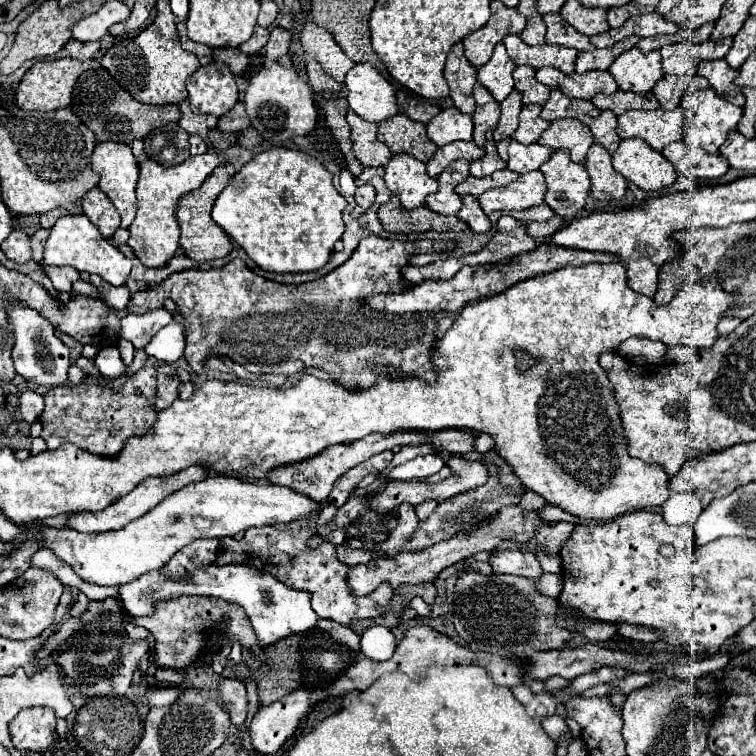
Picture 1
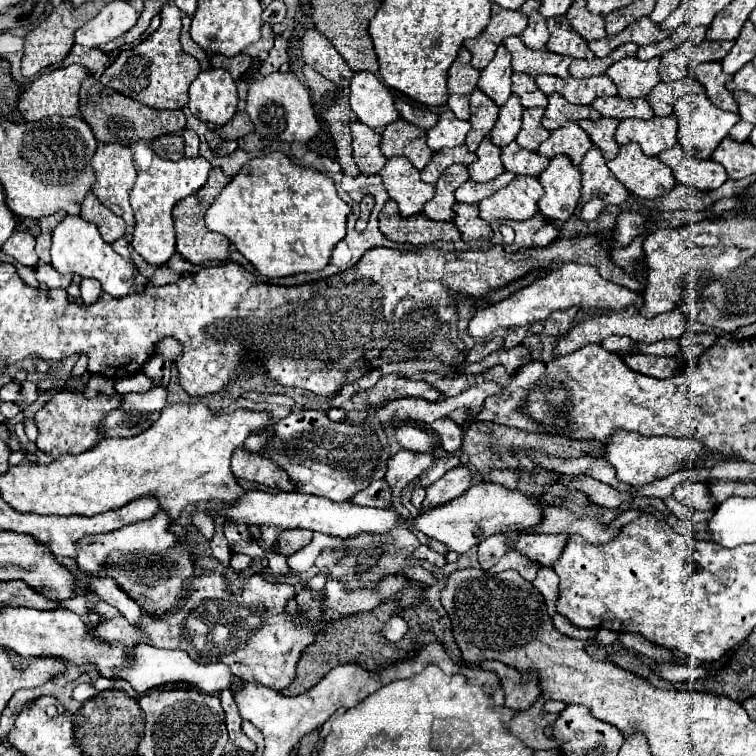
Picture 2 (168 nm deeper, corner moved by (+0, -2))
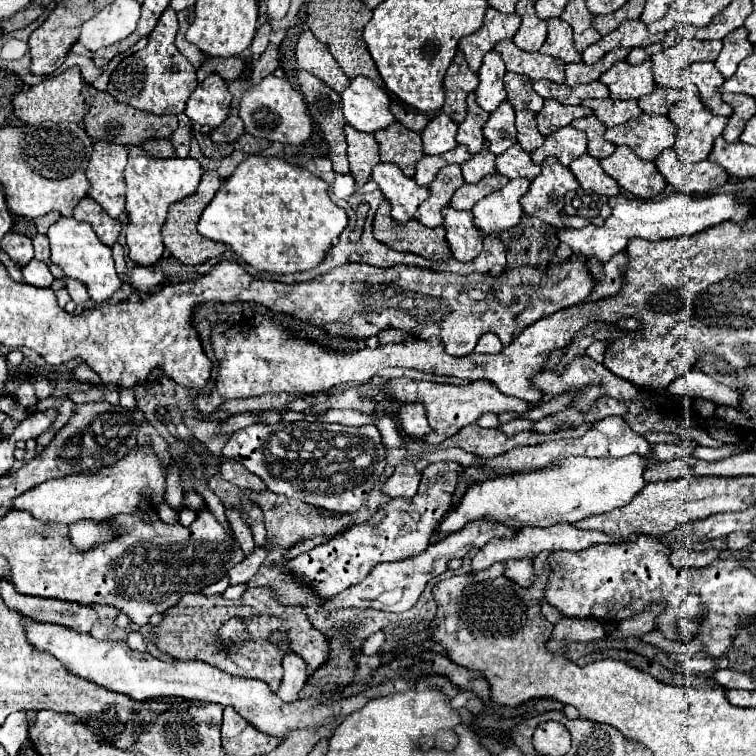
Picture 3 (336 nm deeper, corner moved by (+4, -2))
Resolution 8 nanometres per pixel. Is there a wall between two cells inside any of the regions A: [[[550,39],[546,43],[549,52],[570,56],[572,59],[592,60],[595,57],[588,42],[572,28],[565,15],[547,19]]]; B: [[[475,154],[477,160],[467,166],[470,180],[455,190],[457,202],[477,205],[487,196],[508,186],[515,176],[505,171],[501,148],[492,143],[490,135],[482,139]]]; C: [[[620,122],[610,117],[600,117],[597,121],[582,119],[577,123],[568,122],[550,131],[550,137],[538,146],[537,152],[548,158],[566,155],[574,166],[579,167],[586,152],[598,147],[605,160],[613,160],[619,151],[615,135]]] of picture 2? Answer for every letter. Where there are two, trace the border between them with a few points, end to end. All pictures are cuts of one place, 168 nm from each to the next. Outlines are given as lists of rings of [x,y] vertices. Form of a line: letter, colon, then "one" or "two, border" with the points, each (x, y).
A: one
B: two, border (504, 171), (488, 181), (478, 182), (470, 179)
C: two, border (577, 122), (587, 134), (594, 146)

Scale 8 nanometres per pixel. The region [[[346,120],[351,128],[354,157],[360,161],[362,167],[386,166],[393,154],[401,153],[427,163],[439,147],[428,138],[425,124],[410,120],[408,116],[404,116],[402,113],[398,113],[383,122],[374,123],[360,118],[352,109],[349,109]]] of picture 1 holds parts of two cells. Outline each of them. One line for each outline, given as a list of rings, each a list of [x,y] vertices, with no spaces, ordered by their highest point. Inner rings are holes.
[[[352,109],[347,112],[346,120],[351,128],[354,157],[362,167],[386,166],[393,153],[378,139],[378,123],[360,118]]]
[[[402,113],[379,122],[378,127],[378,139],[393,154],[408,154],[427,163],[439,147],[428,138],[425,124],[410,120]]]

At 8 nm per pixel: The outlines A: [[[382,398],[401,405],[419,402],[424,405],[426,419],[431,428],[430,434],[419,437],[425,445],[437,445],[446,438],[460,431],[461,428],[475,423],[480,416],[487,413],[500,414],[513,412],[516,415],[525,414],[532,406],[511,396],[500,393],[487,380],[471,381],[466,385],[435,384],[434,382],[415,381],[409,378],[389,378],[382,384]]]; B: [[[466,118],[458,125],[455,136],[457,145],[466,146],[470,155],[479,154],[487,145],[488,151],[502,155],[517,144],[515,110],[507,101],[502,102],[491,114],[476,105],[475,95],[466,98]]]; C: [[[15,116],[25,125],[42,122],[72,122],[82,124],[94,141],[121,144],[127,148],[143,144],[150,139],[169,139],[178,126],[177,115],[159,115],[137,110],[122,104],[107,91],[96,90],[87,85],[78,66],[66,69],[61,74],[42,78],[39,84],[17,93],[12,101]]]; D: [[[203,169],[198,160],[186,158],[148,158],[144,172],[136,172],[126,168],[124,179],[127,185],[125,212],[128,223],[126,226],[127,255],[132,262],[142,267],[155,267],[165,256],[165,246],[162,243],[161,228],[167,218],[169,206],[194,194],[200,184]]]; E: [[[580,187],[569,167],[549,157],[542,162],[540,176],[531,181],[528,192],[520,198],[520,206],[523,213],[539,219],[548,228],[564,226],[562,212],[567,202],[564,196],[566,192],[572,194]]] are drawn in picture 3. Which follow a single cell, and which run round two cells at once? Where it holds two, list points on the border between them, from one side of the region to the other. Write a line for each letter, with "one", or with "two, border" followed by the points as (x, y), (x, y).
A: one
B: two, border (490, 114), (482, 129), (486, 144)
C: two, border (85, 83), (81, 92), (86, 106), (82, 123)
D: one
E: one

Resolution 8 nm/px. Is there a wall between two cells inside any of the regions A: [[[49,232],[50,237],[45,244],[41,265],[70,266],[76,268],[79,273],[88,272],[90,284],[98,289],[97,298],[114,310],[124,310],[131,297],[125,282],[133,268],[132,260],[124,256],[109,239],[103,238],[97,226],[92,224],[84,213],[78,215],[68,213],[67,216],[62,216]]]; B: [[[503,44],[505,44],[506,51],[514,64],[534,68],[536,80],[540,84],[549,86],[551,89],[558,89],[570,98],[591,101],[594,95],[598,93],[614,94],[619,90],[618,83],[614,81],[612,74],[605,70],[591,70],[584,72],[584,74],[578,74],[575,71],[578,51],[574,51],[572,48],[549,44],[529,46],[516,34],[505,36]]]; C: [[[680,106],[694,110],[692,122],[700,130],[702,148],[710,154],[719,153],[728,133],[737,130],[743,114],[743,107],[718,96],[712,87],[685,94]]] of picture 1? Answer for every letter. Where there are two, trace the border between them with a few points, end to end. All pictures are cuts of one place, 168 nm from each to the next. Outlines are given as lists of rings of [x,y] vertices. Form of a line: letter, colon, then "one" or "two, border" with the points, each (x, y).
A: two, border (90, 275), (99, 275), (115, 286), (125, 285)
B: two, border (536, 70), (539, 67), (550, 66), (559, 69), (563, 73), (575, 71)
C: one

